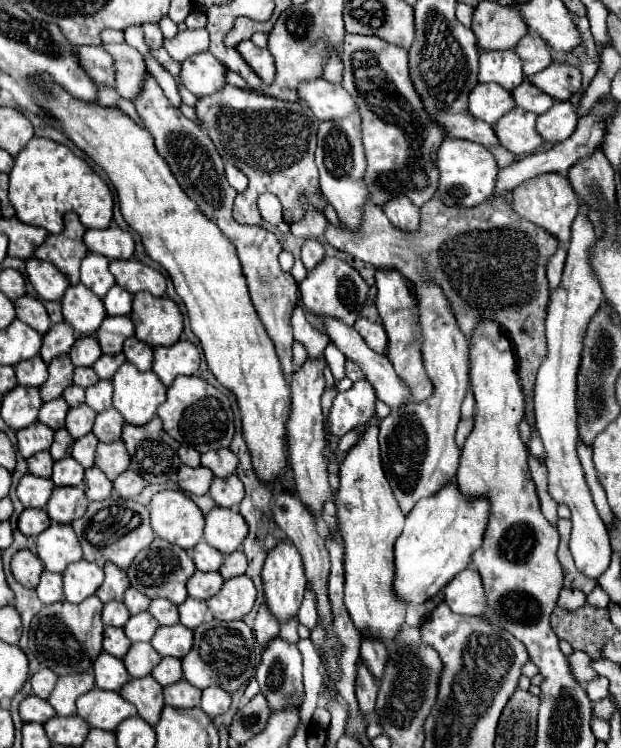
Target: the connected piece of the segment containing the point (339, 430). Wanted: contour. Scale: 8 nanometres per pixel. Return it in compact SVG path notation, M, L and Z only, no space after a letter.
M364 379L356 381L352 389L338 393L330 407L328 421L326 421L330 435L342 437L348 431L370 421L370 417L376 415L374 401L376 401L376 393L372 385Z

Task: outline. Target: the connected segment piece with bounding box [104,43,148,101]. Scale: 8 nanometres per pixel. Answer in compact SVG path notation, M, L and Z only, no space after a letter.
M126 43L104 45L104 49L114 59L114 67L116 67L114 89L120 93L120 97L134 101L134 97L138 95L138 89L142 89L142 81L146 79L146 73L148 73L142 55Z

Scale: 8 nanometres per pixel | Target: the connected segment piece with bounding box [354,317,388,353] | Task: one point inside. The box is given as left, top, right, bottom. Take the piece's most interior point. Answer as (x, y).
(374, 335)

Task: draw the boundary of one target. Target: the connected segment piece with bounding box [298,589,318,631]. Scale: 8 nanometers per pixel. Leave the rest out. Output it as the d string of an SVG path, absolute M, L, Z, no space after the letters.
M306 589L304 601L302 601L302 609L298 611L298 621L300 621L304 627L308 627L310 631L314 631L314 627L316 627L318 615L314 613L314 597L310 597L310 589Z

